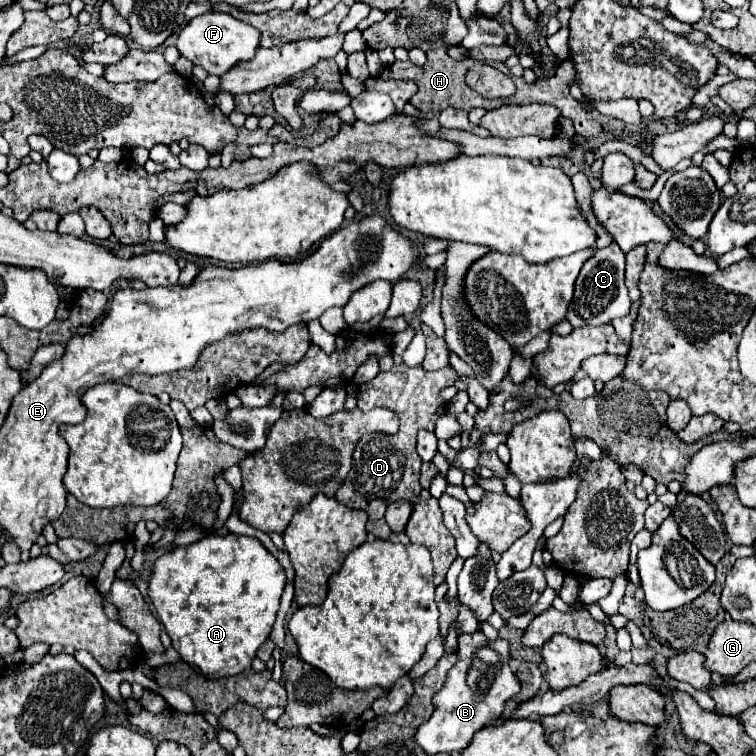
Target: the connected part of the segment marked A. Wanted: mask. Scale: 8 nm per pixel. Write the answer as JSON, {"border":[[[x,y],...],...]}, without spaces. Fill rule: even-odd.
{"border":[[[203,536],[189,546],[177,546],[155,562],[149,580],[149,598],[173,640],[173,648],[181,658],[201,670],[207,678],[219,680],[251,668],[257,648],[269,638],[285,588],[285,572],[279,560],[257,540],[249,536]],[[237,658],[237,666],[229,668],[229,660]]]}

